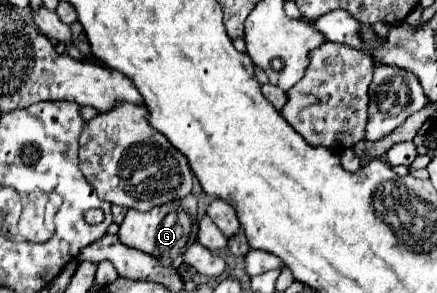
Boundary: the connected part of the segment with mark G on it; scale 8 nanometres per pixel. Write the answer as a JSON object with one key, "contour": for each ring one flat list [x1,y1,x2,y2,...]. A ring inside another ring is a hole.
{"contour":[[192,194,182,200,182,208,170,208,168,214,164,214,162,208,152,208,150,212,128,210,124,222,120,224,118,236,126,246,158,258,166,268,180,268,184,262,182,252,186,252,186,248,196,242,198,224,192,220,192,210,196,212,196,202]]}

